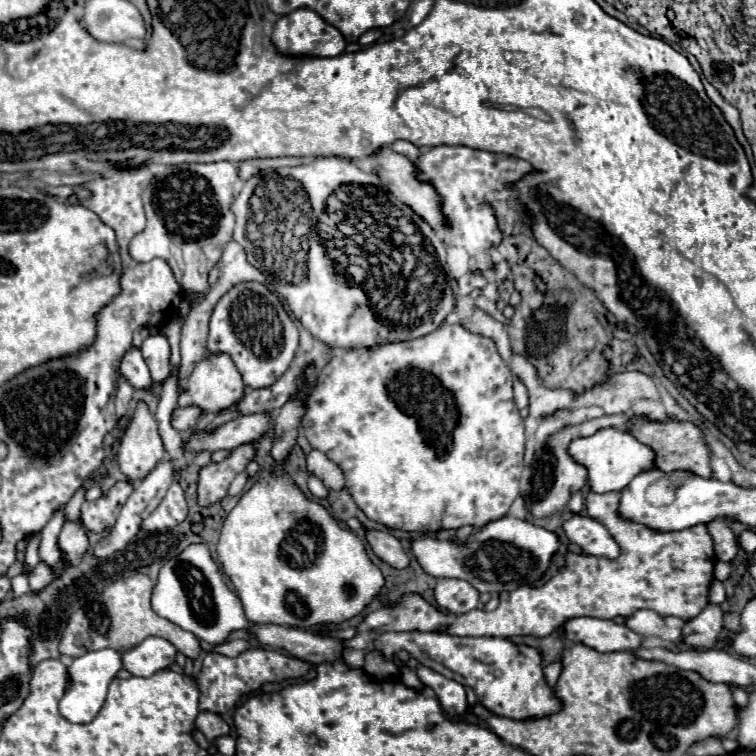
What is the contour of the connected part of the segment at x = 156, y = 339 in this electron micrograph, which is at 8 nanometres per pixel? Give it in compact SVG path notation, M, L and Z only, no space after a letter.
M148 336L142 344L142 356L150 368L152 380L162 384L170 374L170 344L166 336Z

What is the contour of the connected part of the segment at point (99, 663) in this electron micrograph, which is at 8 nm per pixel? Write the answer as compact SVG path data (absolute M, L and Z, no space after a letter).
M98 650L98 652L86 652L80 658L74 658L74 662L68 666L68 688L66 694L62 696L58 710L60 714L74 724L90 724L96 714L100 712L104 700L106 700L106 692L108 692L108 684L112 682L112 678L116 676L116 672L120 670L120 654L116 650Z

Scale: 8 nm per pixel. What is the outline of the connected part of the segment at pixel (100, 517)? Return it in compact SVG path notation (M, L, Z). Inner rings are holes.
M124 480L124 482L116 482L108 494L104 494L102 498L94 500L94 502L84 502L82 504L82 522L86 526L86 530L90 532L108 532L118 514L120 508L124 506L126 498L132 494L134 490L134 482L132 480Z

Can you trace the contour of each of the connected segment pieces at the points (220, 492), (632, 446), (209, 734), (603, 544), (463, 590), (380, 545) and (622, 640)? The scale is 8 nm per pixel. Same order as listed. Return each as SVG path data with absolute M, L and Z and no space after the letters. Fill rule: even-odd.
M250 442L232 450L222 462L204 466L198 474L198 504L208 508L220 502L226 496L234 476L244 472L252 460L256 460L256 446Z
M604 428L590 438L578 438L570 444L570 454L576 462L586 466L588 470L588 484L594 492L612 492L624 490L630 480L642 472L652 468L652 450L640 444L632 434L618 430L618 428Z
M200 712L196 718L196 728L206 736L210 746L216 744L216 738L230 734L230 726L214 712Z
M574 514L564 522L564 532L570 542L578 544L586 554L616 558L620 554L618 544L612 540L608 530L584 514Z
M440 578L434 588L434 598L438 606L450 614L466 614L478 608L478 592L466 580Z
M366 530L366 538L368 538L368 544L374 550L374 554L380 560L384 560L386 564L390 564L392 568L404 570L410 566L408 552L402 548L398 538L394 538L392 534L380 532L380 530Z
M570 618L564 624L564 638L572 642L584 642L590 648L614 652L614 650L636 650L642 646L640 634L624 624L600 618Z

